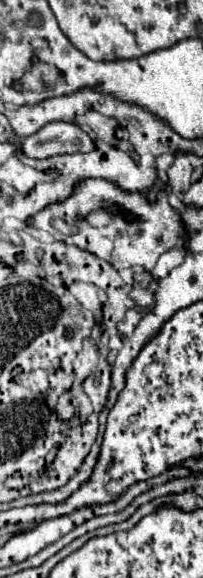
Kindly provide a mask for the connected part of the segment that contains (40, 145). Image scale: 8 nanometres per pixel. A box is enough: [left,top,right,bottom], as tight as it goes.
[18,122,96,158]

